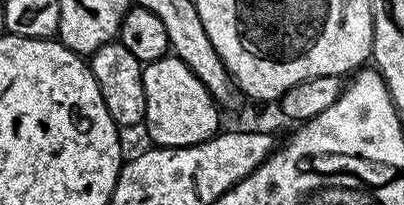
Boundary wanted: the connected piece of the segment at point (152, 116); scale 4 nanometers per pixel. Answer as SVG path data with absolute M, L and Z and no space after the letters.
M175 56L147 63L142 84L146 88L143 125L148 126L148 134L156 146L197 146L210 140L221 129L221 111L210 92L202 80L190 72L188 65Z

